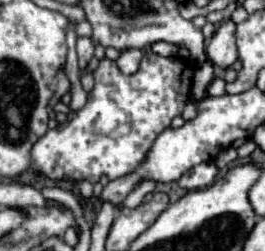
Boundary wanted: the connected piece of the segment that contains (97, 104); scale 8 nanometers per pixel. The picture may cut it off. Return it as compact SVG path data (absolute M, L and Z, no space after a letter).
M145 52L135 74L123 74L117 62L103 58L99 68L93 72L95 88L91 90L87 104L73 112L69 120L53 130L49 130L43 138L35 142L31 148L31 170L39 176L45 176L53 182L67 182L67 180L89 180L91 184L107 178L115 180L121 176L131 174L137 164L145 158L147 150L155 142L155 138L169 128L171 120L183 112L185 102L191 92L191 78L193 78L193 64L187 64L177 58L163 58L153 52Z

